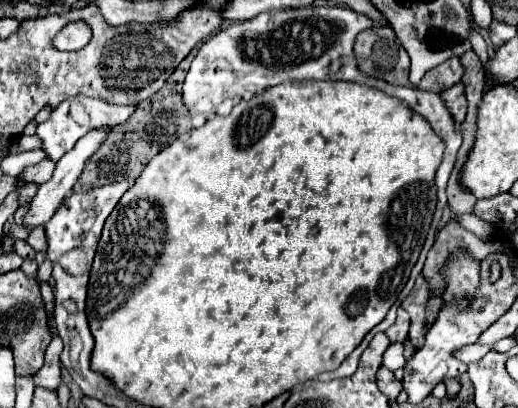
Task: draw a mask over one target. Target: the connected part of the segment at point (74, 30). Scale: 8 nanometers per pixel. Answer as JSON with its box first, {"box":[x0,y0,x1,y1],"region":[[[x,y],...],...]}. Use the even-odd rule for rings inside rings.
{"box":[53,21,91,51],"region":[[[84,21],[70,22],[53,37],[53,47],[59,51],[83,49],[91,41],[91,29]]]}

